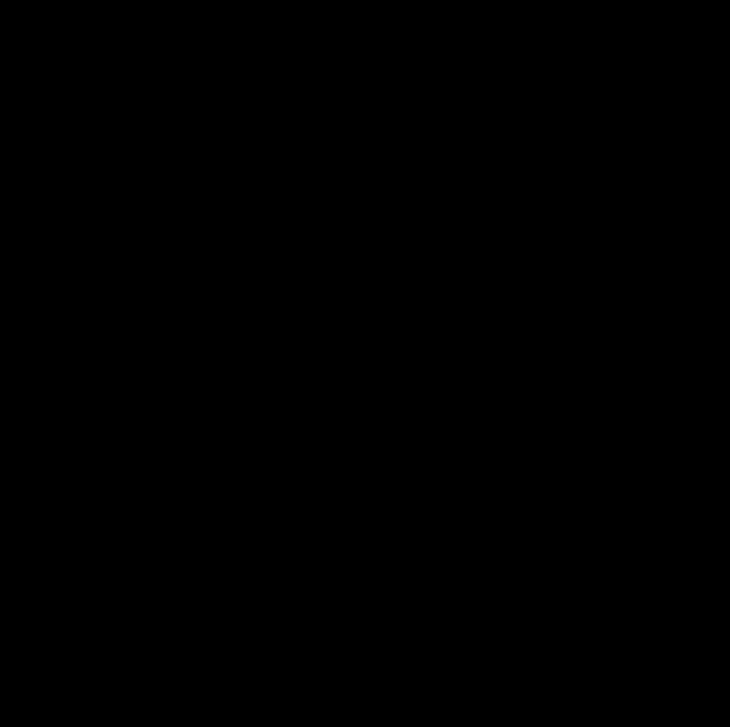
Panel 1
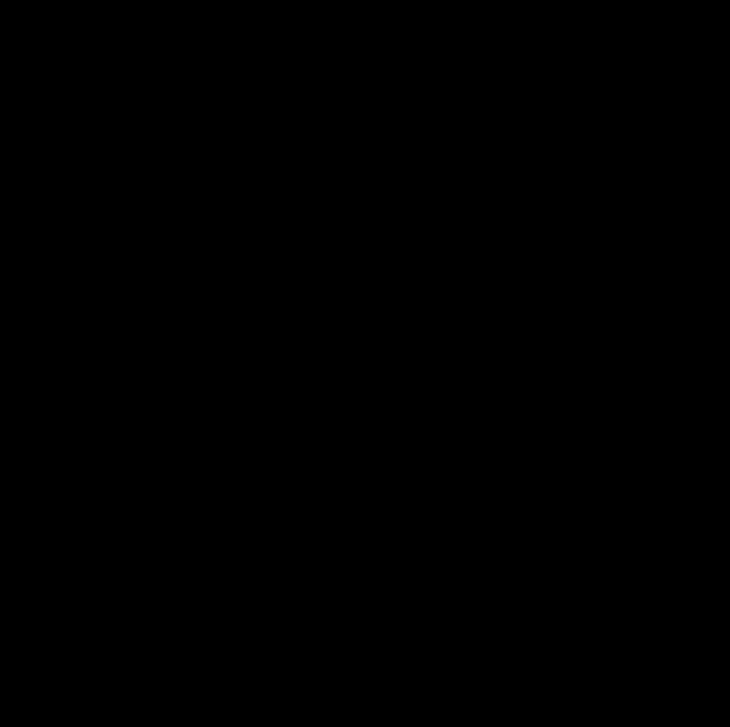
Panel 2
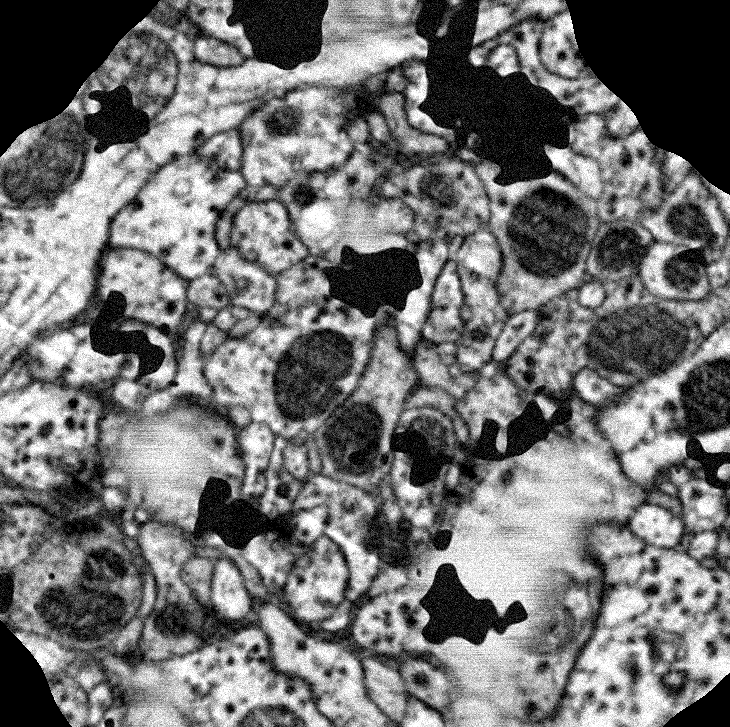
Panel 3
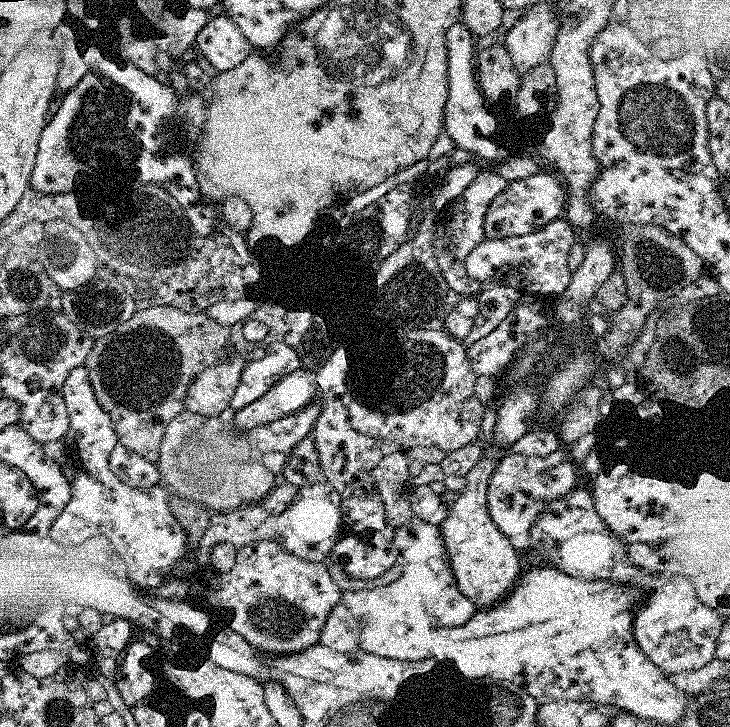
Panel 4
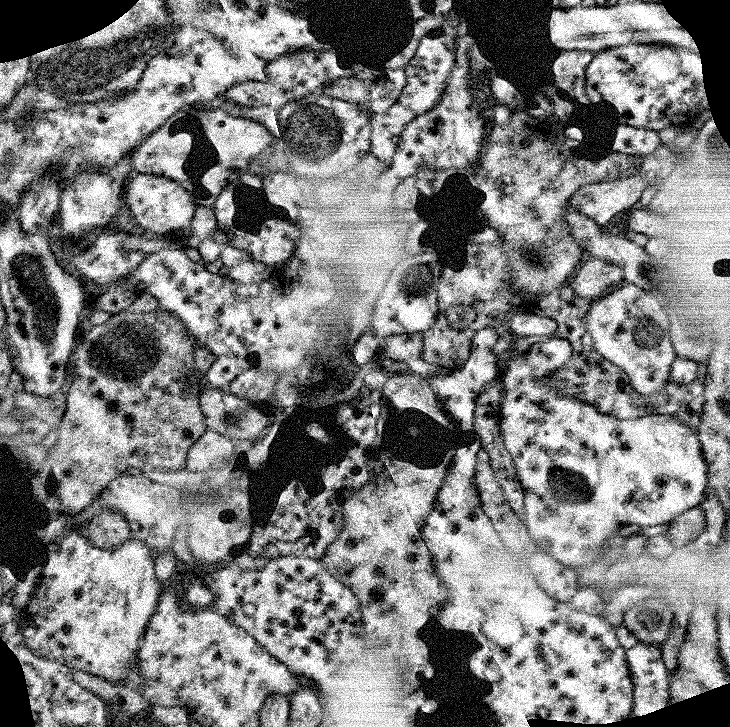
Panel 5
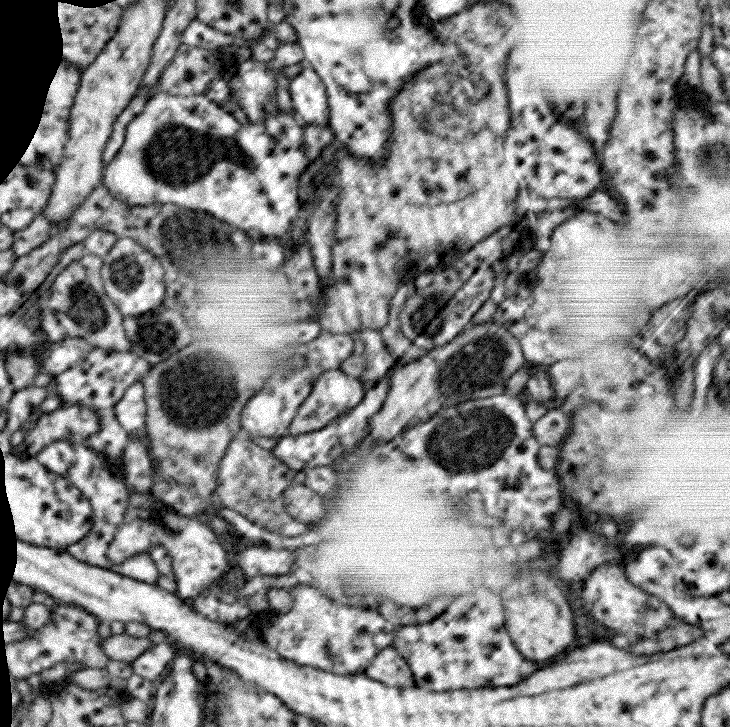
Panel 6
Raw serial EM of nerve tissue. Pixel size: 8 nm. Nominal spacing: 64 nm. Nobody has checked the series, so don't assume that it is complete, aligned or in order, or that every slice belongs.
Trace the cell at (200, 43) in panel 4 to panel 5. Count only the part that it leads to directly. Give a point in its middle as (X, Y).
(560, 581)

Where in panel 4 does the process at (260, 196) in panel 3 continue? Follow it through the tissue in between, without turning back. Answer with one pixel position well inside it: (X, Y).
(338, 575)

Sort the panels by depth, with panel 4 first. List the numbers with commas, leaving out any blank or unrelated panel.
4, 3, 6, 5

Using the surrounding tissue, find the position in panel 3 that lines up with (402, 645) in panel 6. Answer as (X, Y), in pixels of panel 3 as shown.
(228, 176)

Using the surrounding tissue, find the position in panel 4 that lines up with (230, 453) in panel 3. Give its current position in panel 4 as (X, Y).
(510, 366)

